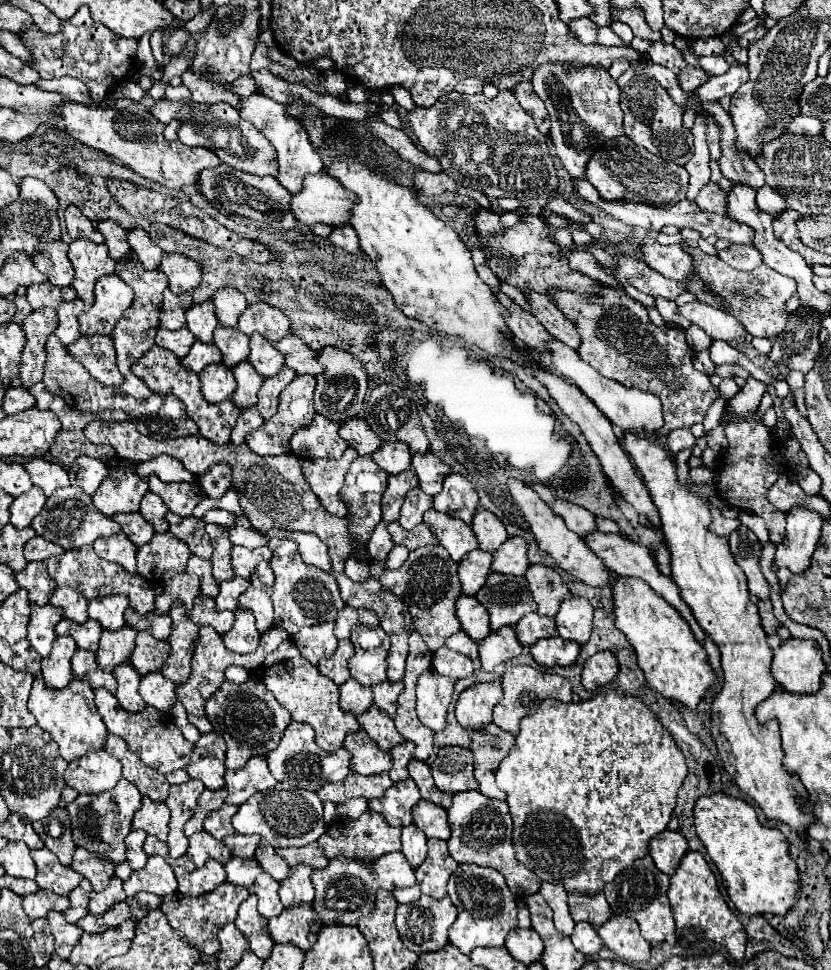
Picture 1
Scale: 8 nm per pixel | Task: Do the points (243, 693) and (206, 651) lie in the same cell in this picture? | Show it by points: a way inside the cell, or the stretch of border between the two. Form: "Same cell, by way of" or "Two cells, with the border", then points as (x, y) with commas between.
Two cells, with the border (213, 731), (213, 726), (205, 715), (204, 704), (208, 698), (213, 697), (214, 692), (220, 688), (225, 679)

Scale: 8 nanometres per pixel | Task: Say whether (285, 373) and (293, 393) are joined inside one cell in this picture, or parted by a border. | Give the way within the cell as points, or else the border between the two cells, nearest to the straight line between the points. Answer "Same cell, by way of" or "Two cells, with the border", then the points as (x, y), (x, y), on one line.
Two cells, with the border (265, 421), (270, 420), (276, 414), (282, 390), (297, 375)

